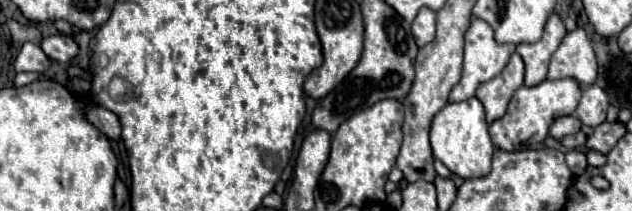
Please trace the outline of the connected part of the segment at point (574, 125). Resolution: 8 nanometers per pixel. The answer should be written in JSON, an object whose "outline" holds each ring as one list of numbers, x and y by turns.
{"outline":[[562,116,562,118,556,118,554,124,550,126,550,136,554,136,556,140,560,140,562,136,568,136,568,134,576,134,580,130,580,120,576,120,574,116]]}

